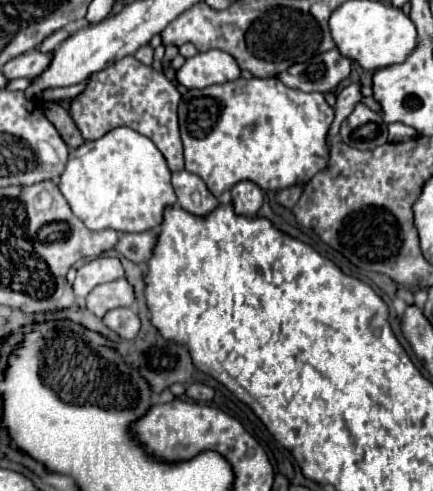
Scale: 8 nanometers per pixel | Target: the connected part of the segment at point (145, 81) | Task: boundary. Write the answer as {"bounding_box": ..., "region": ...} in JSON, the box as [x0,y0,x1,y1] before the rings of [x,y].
{"bounding_box":[69,56,183,170],"region":[[[125,56],[109,68],[91,76],[85,90],[69,102],[69,114],[85,140],[97,140],[117,126],[129,126],[153,140],[165,156],[169,170],[183,170],[183,146],[179,138],[177,106],[181,94],[163,72],[141,64],[135,56]]]}

